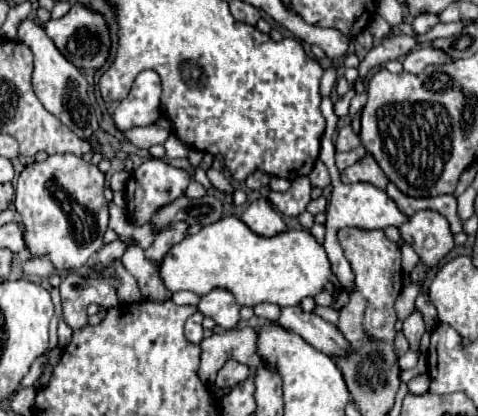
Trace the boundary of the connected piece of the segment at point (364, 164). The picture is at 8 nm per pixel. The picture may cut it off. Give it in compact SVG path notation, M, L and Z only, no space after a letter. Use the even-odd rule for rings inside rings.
M367 155L365 159L361 159L361 163L355 163L353 167L347 167L341 173L341 181L343 183L357 183L357 181L367 181L379 189L385 189L389 179L385 177L385 173L381 171L381 167L375 163L375 159L371 155Z

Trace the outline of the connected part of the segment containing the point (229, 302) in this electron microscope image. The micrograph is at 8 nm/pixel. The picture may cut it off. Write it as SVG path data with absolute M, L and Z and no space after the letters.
M213 289L207 295L201 295L197 307L203 315L209 315L223 329L233 329L239 321L239 305L233 293L227 289Z

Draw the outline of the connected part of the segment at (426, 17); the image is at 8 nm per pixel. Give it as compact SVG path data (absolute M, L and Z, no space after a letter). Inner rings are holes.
M423 13L423 15L415 17L413 29L415 29L415 33L423 35L423 33L427 33L427 31L429 31L433 25L437 25L437 23L439 23L439 17L437 17L437 15L433 15L433 13Z

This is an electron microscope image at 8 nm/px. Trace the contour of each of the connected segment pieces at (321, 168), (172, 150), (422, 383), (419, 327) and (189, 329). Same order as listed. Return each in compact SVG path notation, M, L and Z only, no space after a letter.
M320 160L316 161L308 177L314 187L324 188L331 184L329 171L325 164Z
M169 135L167 141L165 141L165 151L167 151L167 157L187 157L189 153L189 147L177 137L177 135Z
M413 377L409 383L407 383L409 391L419 395L419 393L425 393L429 389L429 377Z
M415 311L413 315L409 315L405 321L403 321L403 335L407 337L409 341L409 347L413 351L419 353L419 341L425 333L425 323L423 323L423 315L419 311Z
M197 311L195 315L191 315L185 323L185 337L191 341L191 343L199 343L203 339L203 327L201 327L201 321L203 321L203 315Z

